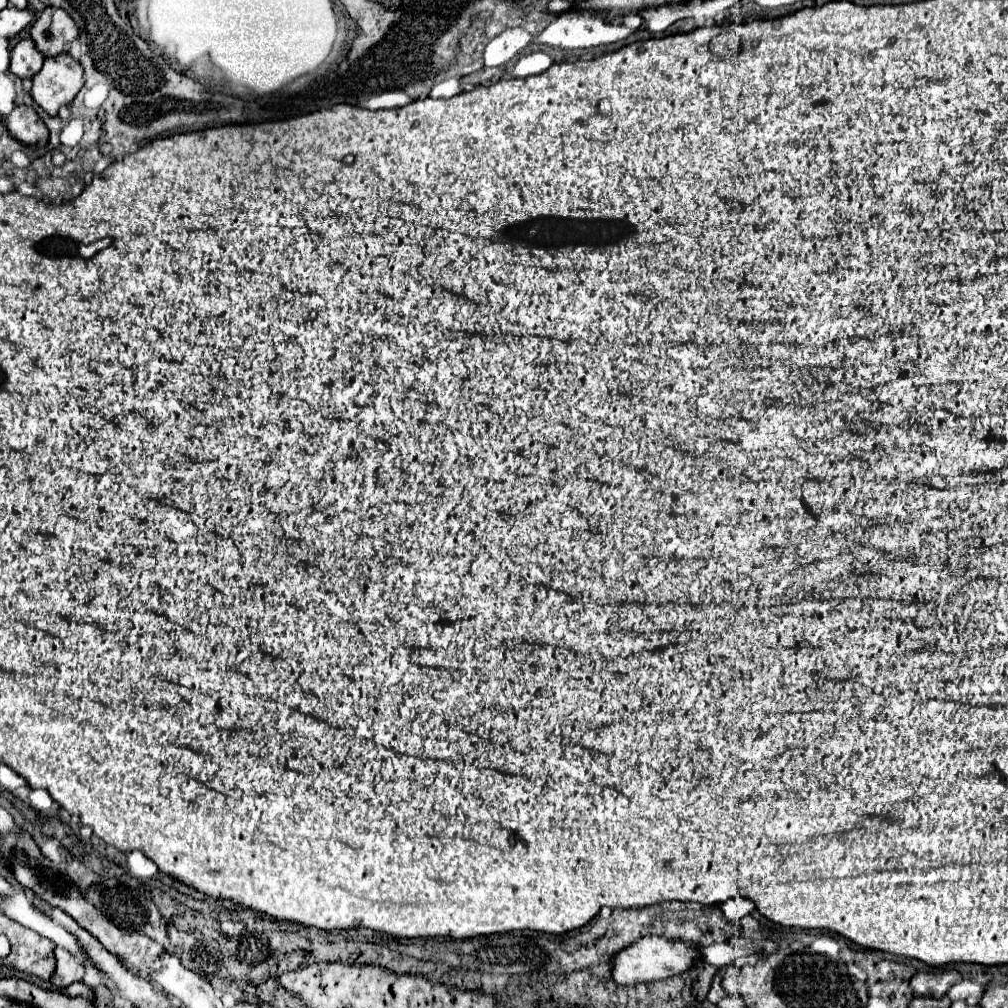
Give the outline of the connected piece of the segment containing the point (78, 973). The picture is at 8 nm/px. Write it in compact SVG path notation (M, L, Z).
M56 947L54 955L56 955L56 971L48 979L50 985L64 987L64 985L82 981L82 977L84 977L84 965L74 955L70 955L64 947Z

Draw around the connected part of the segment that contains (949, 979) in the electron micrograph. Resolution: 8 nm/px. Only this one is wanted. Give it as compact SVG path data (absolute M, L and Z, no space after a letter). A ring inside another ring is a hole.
M950 969L950 971L930 971L930 973L916 973L910 979L910 987L918 995L930 995L930 997L942 997L956 981L960 981L960 973Z

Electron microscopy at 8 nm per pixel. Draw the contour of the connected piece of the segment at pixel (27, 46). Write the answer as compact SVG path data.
M26 37L12 49L10 71L20 79L30 79L34 73L38 73L38 69L42 67L42 61L44 61L44 55L36 49L34 41Z

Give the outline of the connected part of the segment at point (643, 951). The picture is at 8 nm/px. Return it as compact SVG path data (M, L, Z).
M642 937L638 941L634 941L632 945L624 947L622 951L618 951L616 955L612 955L610 965L612 965L612 979L618 985L636 985L636 983L652 983L658 979L666 979L672 975L678 975L682 971L686 971L694 959L696 959L698 951L692 947L686 947L682 941L668 941L664 937Z

